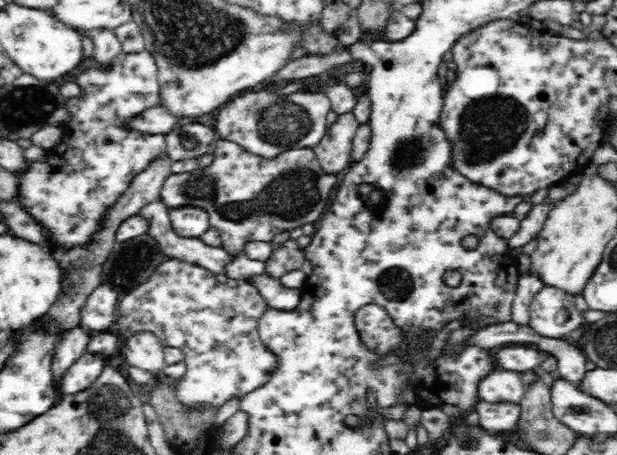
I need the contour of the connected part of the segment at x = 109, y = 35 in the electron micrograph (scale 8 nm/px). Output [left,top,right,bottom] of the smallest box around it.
[73,26,122,64]

